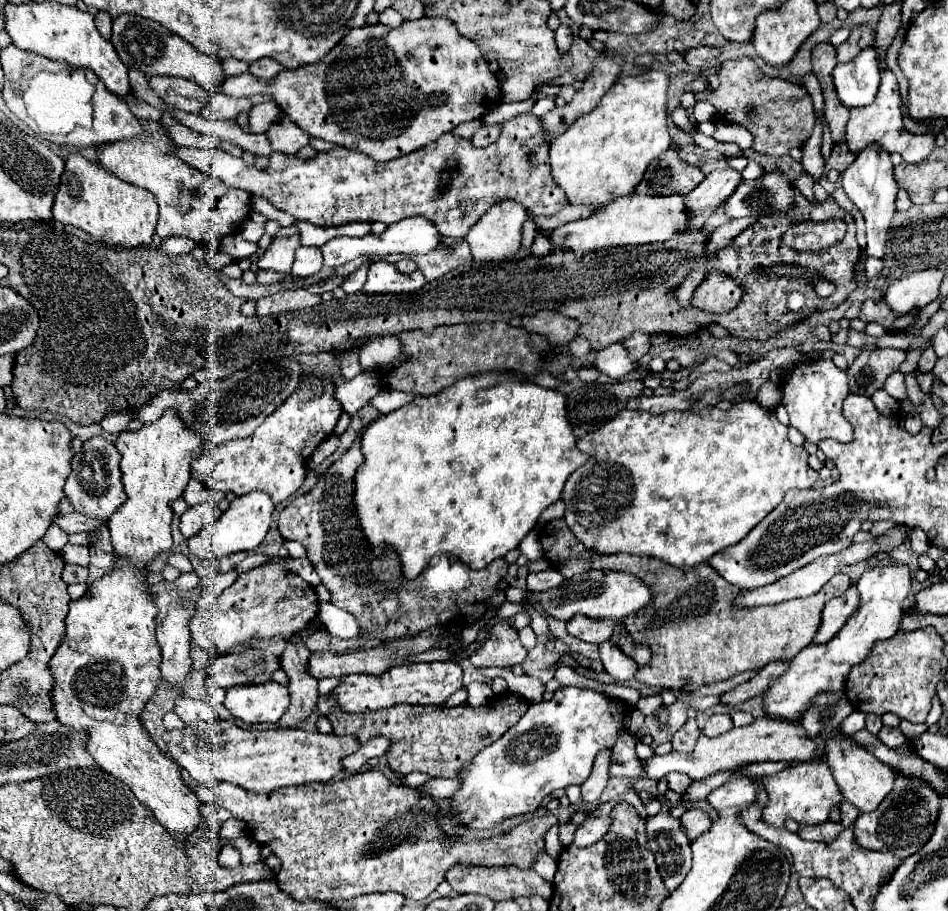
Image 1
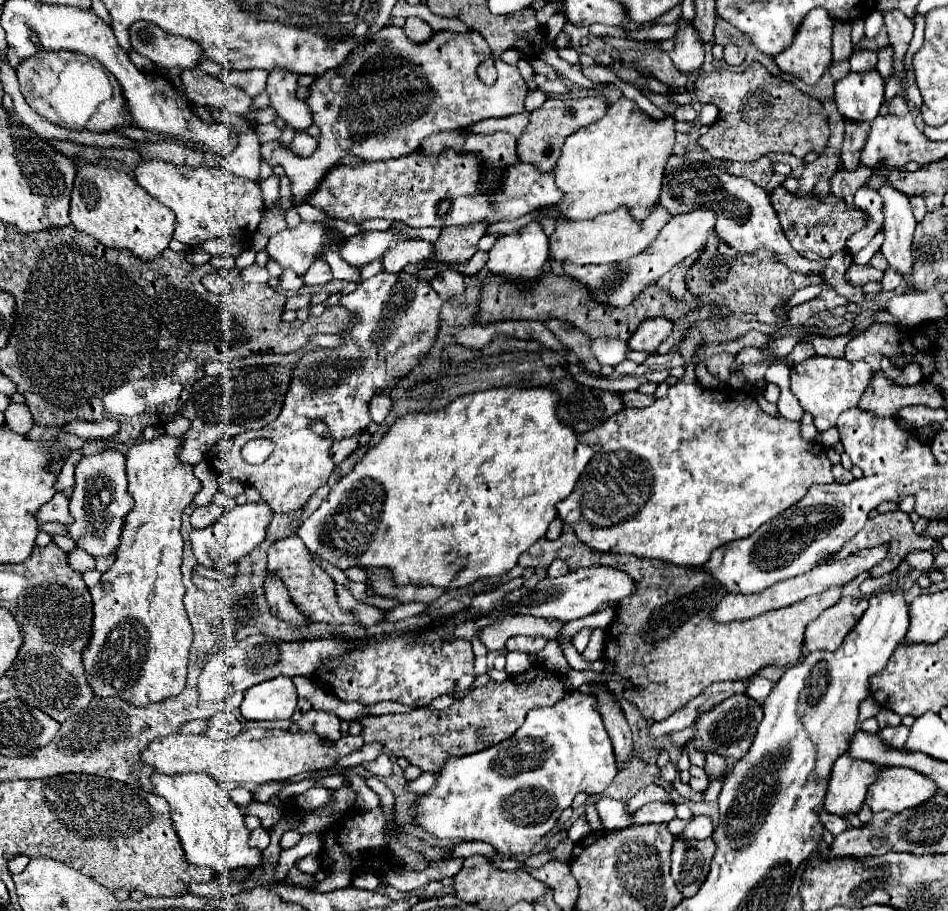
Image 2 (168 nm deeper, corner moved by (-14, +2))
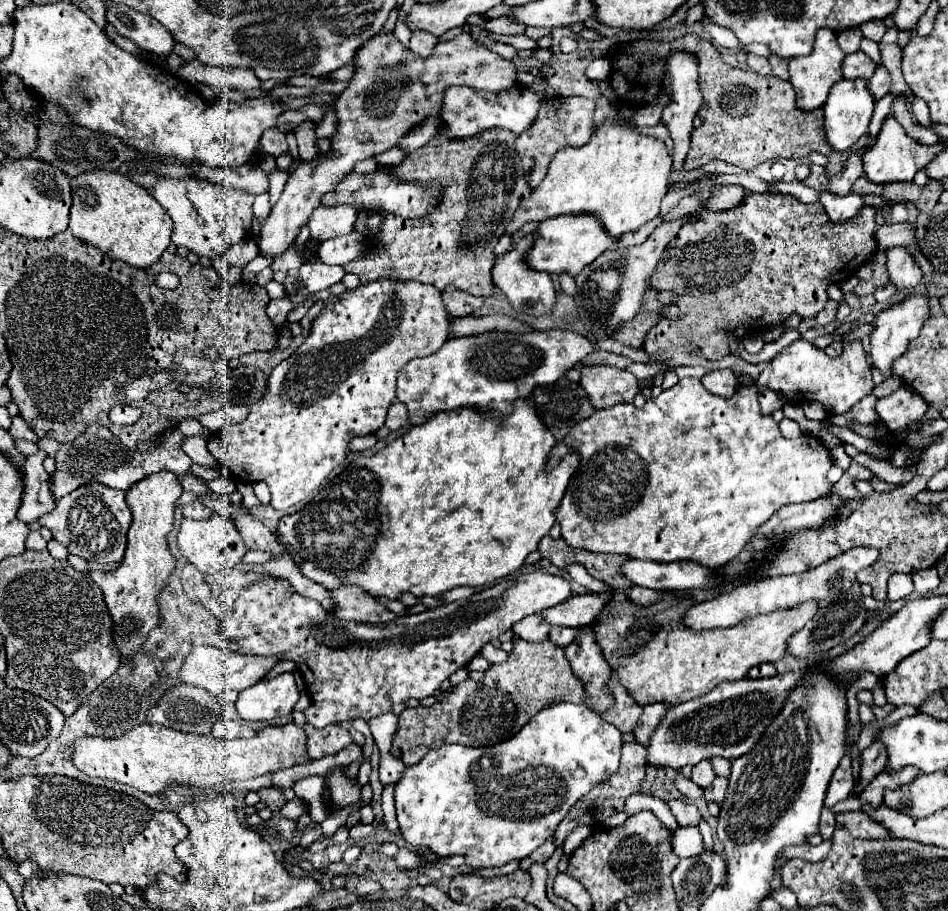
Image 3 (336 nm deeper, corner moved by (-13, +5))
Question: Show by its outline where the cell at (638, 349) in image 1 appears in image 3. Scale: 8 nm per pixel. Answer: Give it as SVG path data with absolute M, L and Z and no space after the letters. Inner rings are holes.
M749 193L749 197L745 197L745 201L735 209L723 213L709 213L701 209L693 221L681 227L677 239L671 241L665 257L649 277L649 285L657 291L677 293L681 317L663 317L655 327L651 327L643 349L651 355L661 355L667 349L691 343L697 345L707 359L717 361L729 353L727 341L731 337L747 335L749 329L785 321L793 313L801 315L803 319L817 317L829 299L827 287L851 277L875 255L875 227L873 207L863 207L855 217L835 223L829 219L821 203L801 203L791 195Z

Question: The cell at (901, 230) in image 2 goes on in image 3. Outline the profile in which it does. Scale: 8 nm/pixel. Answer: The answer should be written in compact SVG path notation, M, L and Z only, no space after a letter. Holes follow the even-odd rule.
M891 247L887 251L887 269L889 269L889 277L897 289L915 287L923 277L919 265L907 253L905 247Z

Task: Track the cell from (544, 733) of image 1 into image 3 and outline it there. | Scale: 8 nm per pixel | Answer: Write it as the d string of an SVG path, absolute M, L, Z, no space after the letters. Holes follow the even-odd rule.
M553 703L553 705L545 705L545 709L537 711L533 721L529 721L529 725L525 725L517 735L513 735L509 741L497 743L493 747L463 747L463 745L441 745L439 749L429 751L421 763L407 767L407 771L403 773L401 781L395 787L395 803L397 803L397 821L399 821L399 829L401 835L405 837L407 843L415 845L415 847L429 847L433 853L441 855L441 857L449 857L449 855L465 855L465 863L469 867L501 867L513 859L523 859L527 855L531 855L537 847L541 847L545 843L545 839L557 829L557 825L561 823L561 819L565 817L565 813L575 805L575 801L579 801L585 793L589 793L593 789L593 785L601 785L601 781L609 781L609 777L613 777L613 773L617 773L619 767L619 757L621 757L621 731L613 725L609 725L607 721L603 721L597 713L593 713L587 705L575 705L575 703Z

